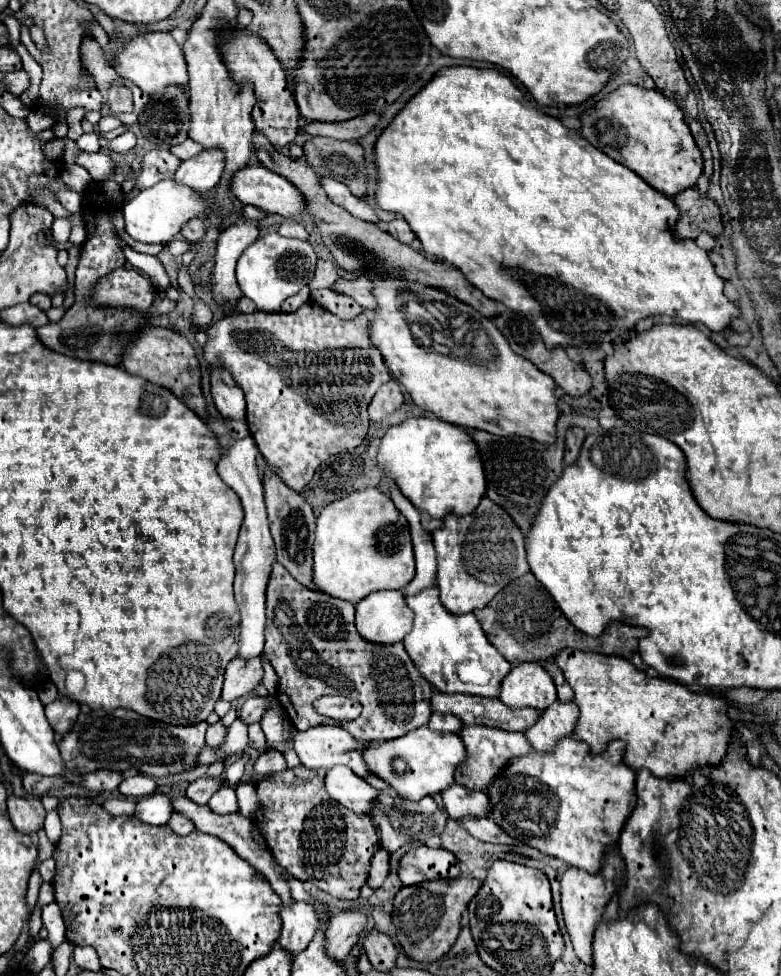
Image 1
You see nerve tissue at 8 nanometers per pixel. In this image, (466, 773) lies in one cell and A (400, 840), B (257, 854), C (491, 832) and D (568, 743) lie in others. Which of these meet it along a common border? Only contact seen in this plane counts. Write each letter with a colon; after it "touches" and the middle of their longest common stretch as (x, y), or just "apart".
A: apart
B: apart
C: apart
D: touches (504, 766)

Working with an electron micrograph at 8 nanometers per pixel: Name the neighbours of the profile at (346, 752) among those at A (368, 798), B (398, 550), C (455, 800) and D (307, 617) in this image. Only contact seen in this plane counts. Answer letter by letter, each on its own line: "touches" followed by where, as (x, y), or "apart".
A: touches (356, 775)
B: apart
C: apart
D: touches (333, 725)

